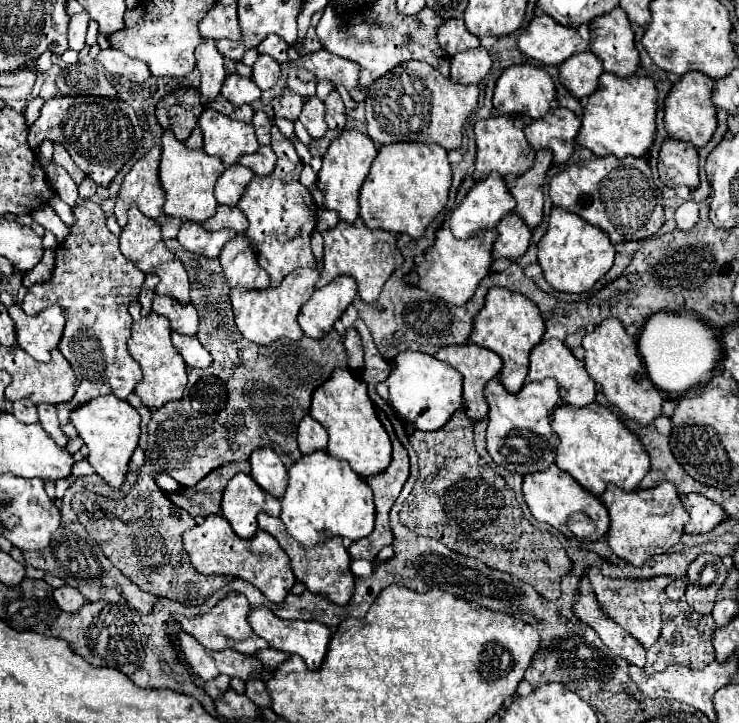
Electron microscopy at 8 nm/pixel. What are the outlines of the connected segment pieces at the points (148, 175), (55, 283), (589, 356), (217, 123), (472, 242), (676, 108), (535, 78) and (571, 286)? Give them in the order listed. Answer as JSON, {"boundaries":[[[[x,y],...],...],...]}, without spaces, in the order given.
{"boundaries":[[[[153,147],[125,175],[115,203],[115,217],[121,227],[127,225],[127,209],[133,203],[139,207],[143,215],[151,219],[163,215],[165,193],[163,187],[159,185],[159,161],[161,161],[161,149]]],[[[89,199],[81,201],[75,205],[73,213],[77,217],[77,225],[71,227],[71,235],[57,249],[57,263],[51,281],[33,285],[23,299],[23,309],[29,316],[36,316],[56,301],[67,309],[67,325],[59,351],[71,363],[79,379],[79,387],[73,401],[59,405],[57,413],[61,429],[69,439],[78,436],[72,423],[69,423],[69,413],[73,409],[79,409],[87,401],[109,393],[119,399],[127,399],[143,377],[139,363],[127,351],[127,341],[131,337],[131,315],[127,307],[139,297],[145,281],[145,273],[121,255],[119,237],[107,229],[107,217],[97,203]]],[[[605,319],[601,325],[595,327],[595,331],[587,333],[583,337],[583,349],[585,349],[585,367],[587,373],[601,385],[601,391],[605,397],[629,419],[649,425],[653,419],[661,413],[661,391],[651,383],[643,361],[637,351],[637,343],[633,337],[627,335],[623,323],[619,319]]],[[[211,107],[203,111],[199,127],[205,139],[203,149],[209,155],[221,157],[227,167],[235,165],[239,157],[255,153],[259,149],[253,125],[247,125],[243,121],[233,121]]],[[[445,225],[437,231],[435,245],[425,253],[425,261],[417,265],[419,273],[419,289],[429,291],[453,305],[463,305],[467,303],[473,295],[477,285],[481,283],[483,277],[489,275],[491,263],[493,263],[493,243],[495,243],[497,231],[485,231],[477,237],[471,239],[455,239],[451,229]]],[[[691,71],[681,77],[679,83],[675,83],[665,99],[665,129],[669,137],[679,141],[689,141],[695,147],[703,147],[711,141],[715,129],[717,129],[717,109],[711,101],[715,81],[699,71]]],[[[521,63],[521,65],[513,65],[507,67],[495,87],[495,95],[493,95],[493,107],[495,113],[507,113],[507,115],[529,115],[533,119],[543,117],[549,107],[551,101],[555,99],[557,91],[553,85],[553,79],[549,77],[549,73],[537,65],[529,65],[529,63]]],[[[553,207],[549,217],[549,229],[539,243],[539,265],[543,267],[543,275],[547,283],[555,291],[563,293],[583,293],[593,287],[593,283],[603,277],[615,259],[615,247],[609,241],[607,233],[595,229],[591,223],[583,221],[579,215]]]]}

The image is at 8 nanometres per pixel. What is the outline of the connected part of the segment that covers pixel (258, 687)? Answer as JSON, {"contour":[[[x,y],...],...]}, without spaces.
{"contour":[[[259,679],[247,681],[247,691],[245,691],[245,695],[247,695],[255,705],[259,705],[259,707],[271,707],[271,697],[269,697],[269,693],[267,693],[267,687],[265,687],[265,683],[259,681]]]}

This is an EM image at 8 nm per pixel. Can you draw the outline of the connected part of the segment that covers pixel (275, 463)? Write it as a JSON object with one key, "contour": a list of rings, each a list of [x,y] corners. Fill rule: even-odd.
{"contour":[[[263,447],[255,449],[249,461],[251,461],[251,477],[255,479],[255,483],[273,497],[281,499],[287,489],[287,469],[281,463],[279,455],[273,449]]]}

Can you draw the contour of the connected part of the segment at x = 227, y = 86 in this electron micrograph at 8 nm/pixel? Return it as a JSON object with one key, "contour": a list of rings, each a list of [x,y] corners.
{"contour":[[[229,75],[223,83],[223,89],[221,89],[221,95],[241,107],[241,105],[251,105],[255,103],[259,97],[261,97],[261,89],[247,77],[241,77],[241,75]]]}

